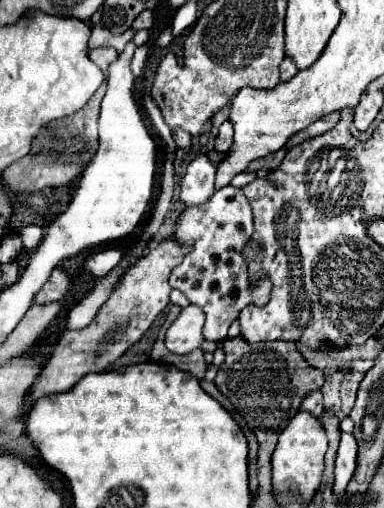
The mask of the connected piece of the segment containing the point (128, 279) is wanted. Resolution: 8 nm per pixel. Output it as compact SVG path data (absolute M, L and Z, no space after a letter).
M176 234L164 238L156 248L148 250L148 254L138 260L118 282L110 298L100 306L96 318L82 330L66 330L56 344L50 360L46 362L42 374L30 388L32 400L36 402L42 396L54 392L66 392L72 388L82 376L90 372L104 372L112 362L116 362L134 342L138 342L156 316L168 306L170 302L170 272L184 260L188 248L178 244Z

